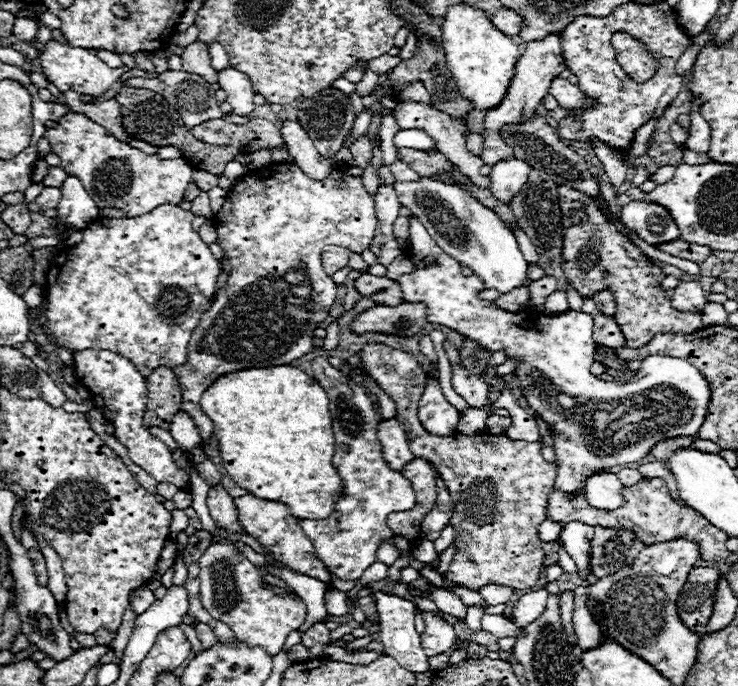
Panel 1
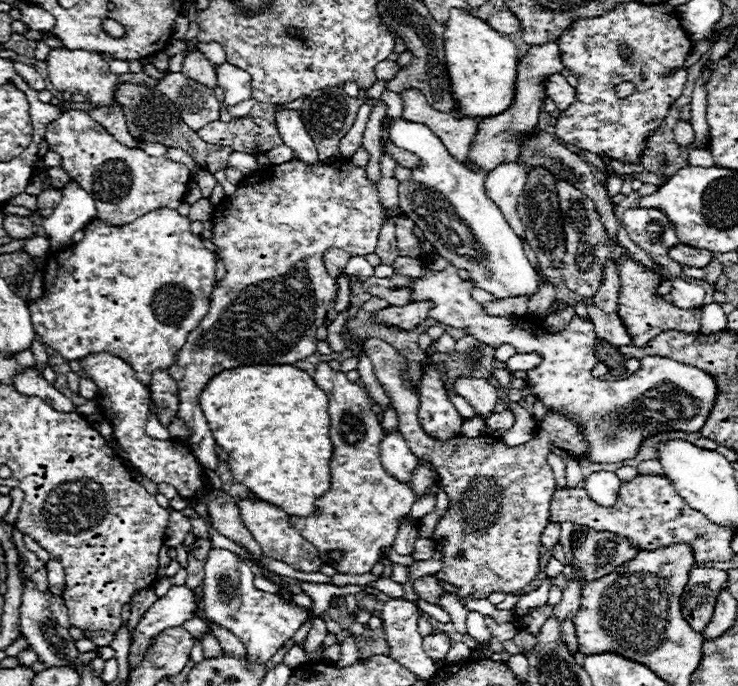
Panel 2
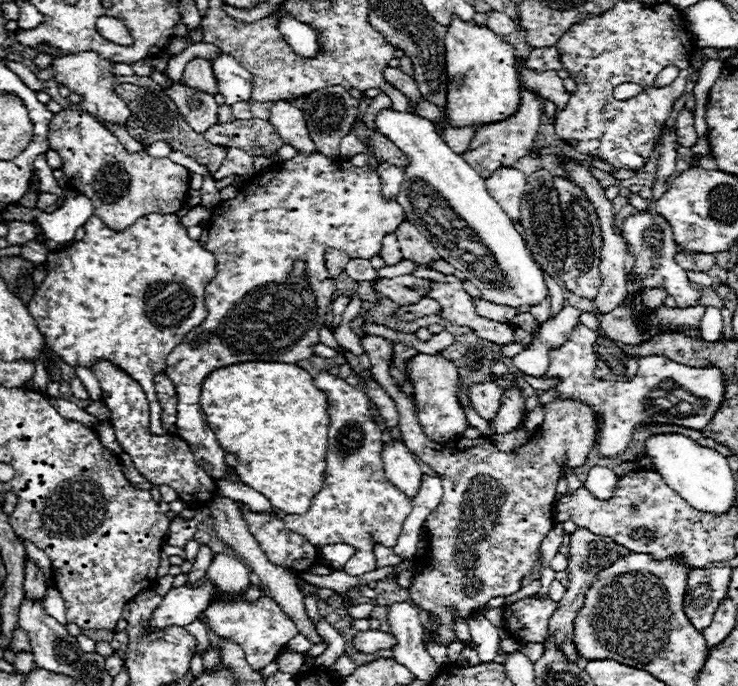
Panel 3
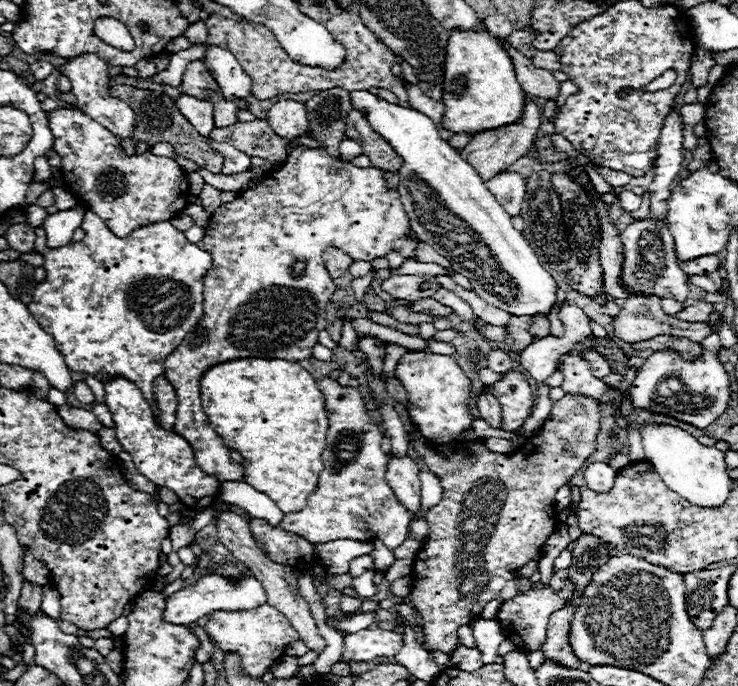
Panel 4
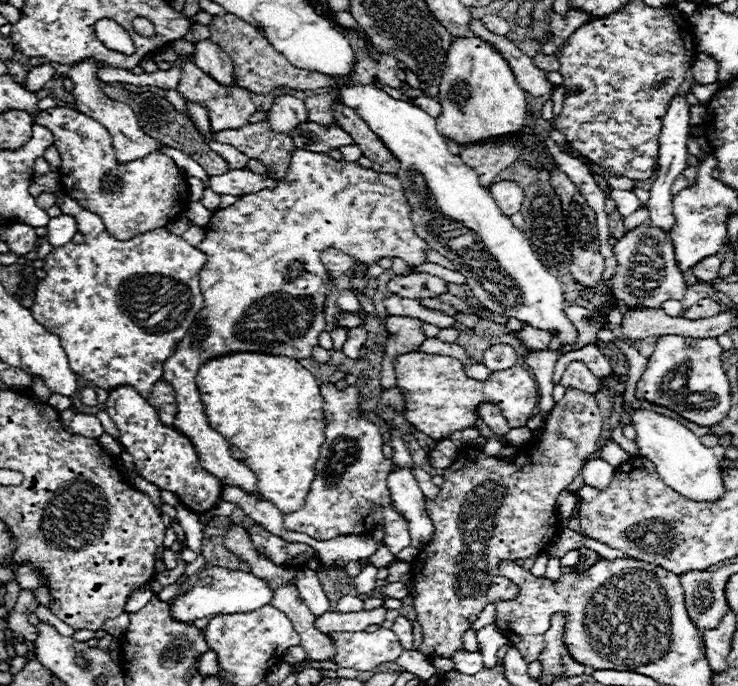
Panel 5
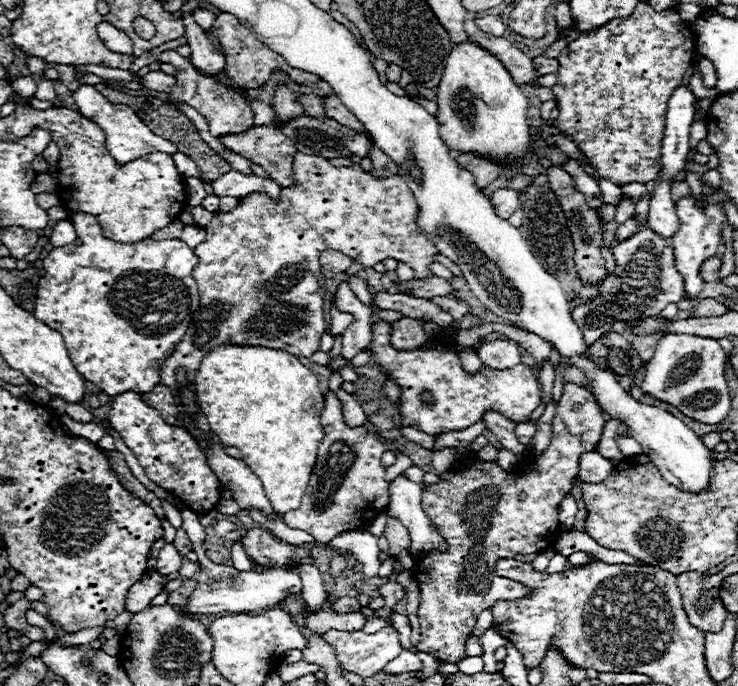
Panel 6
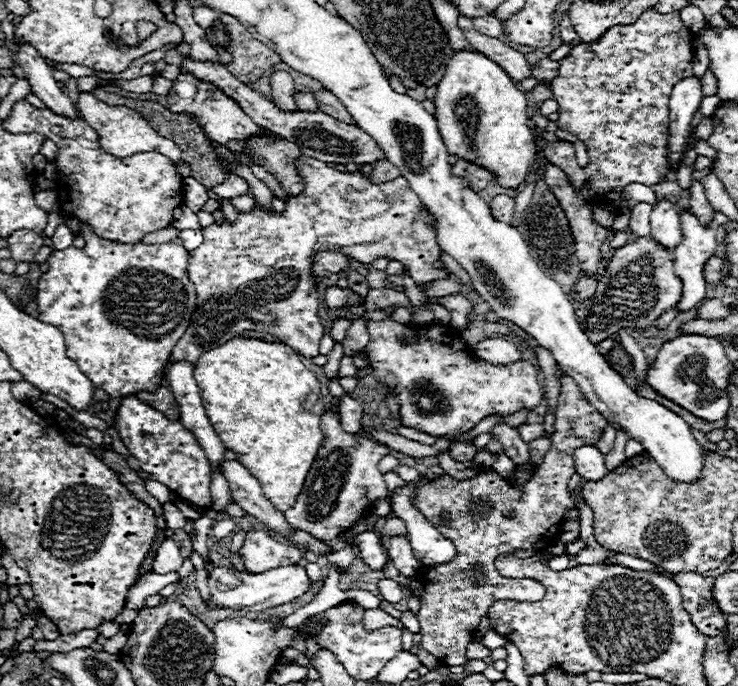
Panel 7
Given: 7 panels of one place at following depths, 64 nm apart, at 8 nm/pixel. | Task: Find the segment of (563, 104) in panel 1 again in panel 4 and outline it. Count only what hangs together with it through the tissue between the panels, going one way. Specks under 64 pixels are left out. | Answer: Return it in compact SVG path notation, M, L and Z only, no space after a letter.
M498 38L498 40L502 42L504 50L508 52L516 78L520 80L520 86L524 88L524 92L530 96L542 96L542 98L554 100L558 96L560 84L554 80L552 72L536 68L530 58L526 58L522 52L518 52L514 46L510 46L506 40L502 40L502 38Z

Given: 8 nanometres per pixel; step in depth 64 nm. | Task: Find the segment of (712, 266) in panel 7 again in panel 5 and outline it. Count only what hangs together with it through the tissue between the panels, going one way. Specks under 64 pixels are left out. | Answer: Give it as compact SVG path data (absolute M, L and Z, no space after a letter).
M708 256L708 258L704 258L700 264L696 264L696 268L694 268L692 272L694 272L696 278L706 280L706 282L712 282L712 280L718 276L720 264L722 264L722 260L720 260L718 256Z

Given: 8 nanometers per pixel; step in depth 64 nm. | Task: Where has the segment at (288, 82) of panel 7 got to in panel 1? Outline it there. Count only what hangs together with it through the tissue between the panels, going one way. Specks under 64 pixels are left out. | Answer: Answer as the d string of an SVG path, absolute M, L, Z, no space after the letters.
M284 120L282 136L286 142L288 154L292 156L290 160L294 164L300 164L300 168L304 168L304 172L308 172L308 176L324 178L324 176L328 176L328 172L332 172L332 168L336 168L334 160L326 160L316 152L312 140L308 138L308 134L304 132L304 128L298 120Z

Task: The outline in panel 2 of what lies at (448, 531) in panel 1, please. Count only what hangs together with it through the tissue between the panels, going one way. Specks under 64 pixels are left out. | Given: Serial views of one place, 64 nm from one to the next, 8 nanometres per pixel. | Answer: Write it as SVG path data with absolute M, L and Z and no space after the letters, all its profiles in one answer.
M439 544L436 545L435 552L434 558L430 558L430 560L418 560L412 566L408 566L408 578L410 580L416 580L416 578L420 578L424 574L436 574L442 568L443 552Z

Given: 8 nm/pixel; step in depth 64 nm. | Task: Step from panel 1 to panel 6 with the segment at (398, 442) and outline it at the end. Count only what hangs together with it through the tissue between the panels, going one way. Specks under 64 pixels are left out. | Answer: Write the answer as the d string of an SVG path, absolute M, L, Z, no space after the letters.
M398 476L390 484L390 504L388 514L396 516L410 532L410 550L424 558L430 550L446 550L446 542L440 536L440 532L430 524L430 520L424 516L424 510L420 506L422 486L416 482L406 480L404 476Z

